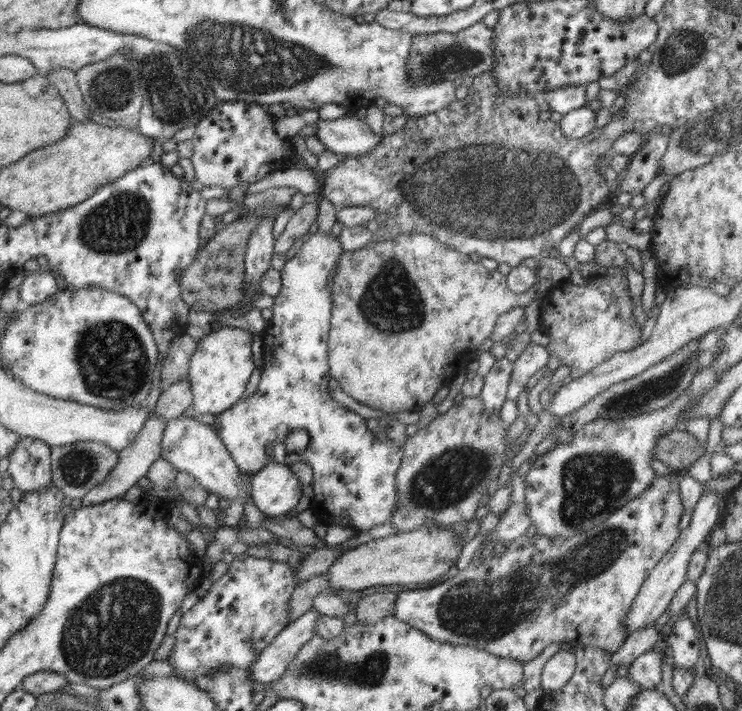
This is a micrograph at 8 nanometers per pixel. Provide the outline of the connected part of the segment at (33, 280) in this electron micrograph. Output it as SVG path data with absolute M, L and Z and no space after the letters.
M51 272L29 273L18 287L22 305L38 305L48 301L58 289L56 278Z

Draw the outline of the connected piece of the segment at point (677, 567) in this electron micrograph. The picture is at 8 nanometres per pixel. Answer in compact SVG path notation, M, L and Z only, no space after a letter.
M724 492L705 493L700 496L698 503L696 503L693 509L690 524L680 532L681 536L678 542L660 559L660 562L658 562L656 567L648 574L646 581L644 581L640 591L638 591L630 612L627 614L627 619L625 620L627 626L626 638L635 630L646 628L648 625L654 625L654 622L666 612L676 591L687 581L687 569L692 555L694 555L694 552L702 545L702 541L706 539L708 533L719 526L721 518L720 515L718 515L718 502L725 500L725 496L726 493Z

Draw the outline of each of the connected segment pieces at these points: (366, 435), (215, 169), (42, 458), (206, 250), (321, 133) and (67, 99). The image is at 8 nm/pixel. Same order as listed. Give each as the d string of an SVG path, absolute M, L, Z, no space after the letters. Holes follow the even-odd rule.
M318 230L303 242L296 254L286 260L281 274L281 289L274 298L272 318L262 332L263 366L261 380L253 396L240 399L232 408L216 414L214 432L222 439L231 457L242 473L252 476L271 462L292 464L305 462L313 468L313 495L309 509L318 522L327 527L350 528L357 534L375 526L390 522L398 510L396 471L403 457L403 447L380 442L377 435L366 427L366 418L334 401L328 389L332 375L329 370L329 330L332 298L328 288L328 276L343 253L339 238L332 233ZM293 430L307 430L310 442L300 454L286 450L285 440Z
M219 101L210 114L198 122L191 138L193 154L190 160L196 171L195 177L203 186L220 186L230 190L240 183L249 185L256 182L276 170L295 167L300 158L292 149L290 141L276 134L274 123L275 117L266 107L244 101Z
M22 437L8 457L8 472L14 486L24 493L42 490L51 484L51 450L37 438Z
M241 214L239 219L220 225L214 236L196 253L179 278L182 301L188 305L188 309L216 313L232 309L244 300L245 252L259 220L259 216Z
M347 115L333 120L318 119L315 122L315 136L327 150L337 156L370 154L383 135L376 135L364 121L356 116Z
M56 67L51 72L46 73L46 78L51 80L52 86L58 90L64 104L69 110L73 122L90 121L89 106L84 103L82 94L77 86L75 72L69 69Z

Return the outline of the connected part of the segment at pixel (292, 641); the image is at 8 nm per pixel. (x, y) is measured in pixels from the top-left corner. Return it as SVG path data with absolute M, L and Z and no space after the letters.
M314 608L307 610L299 618L290 621L270 645L256 657L249 668L250 676L263 685L280 680L288 665L298 655L302 646L310 643L316 634L318 617Z

